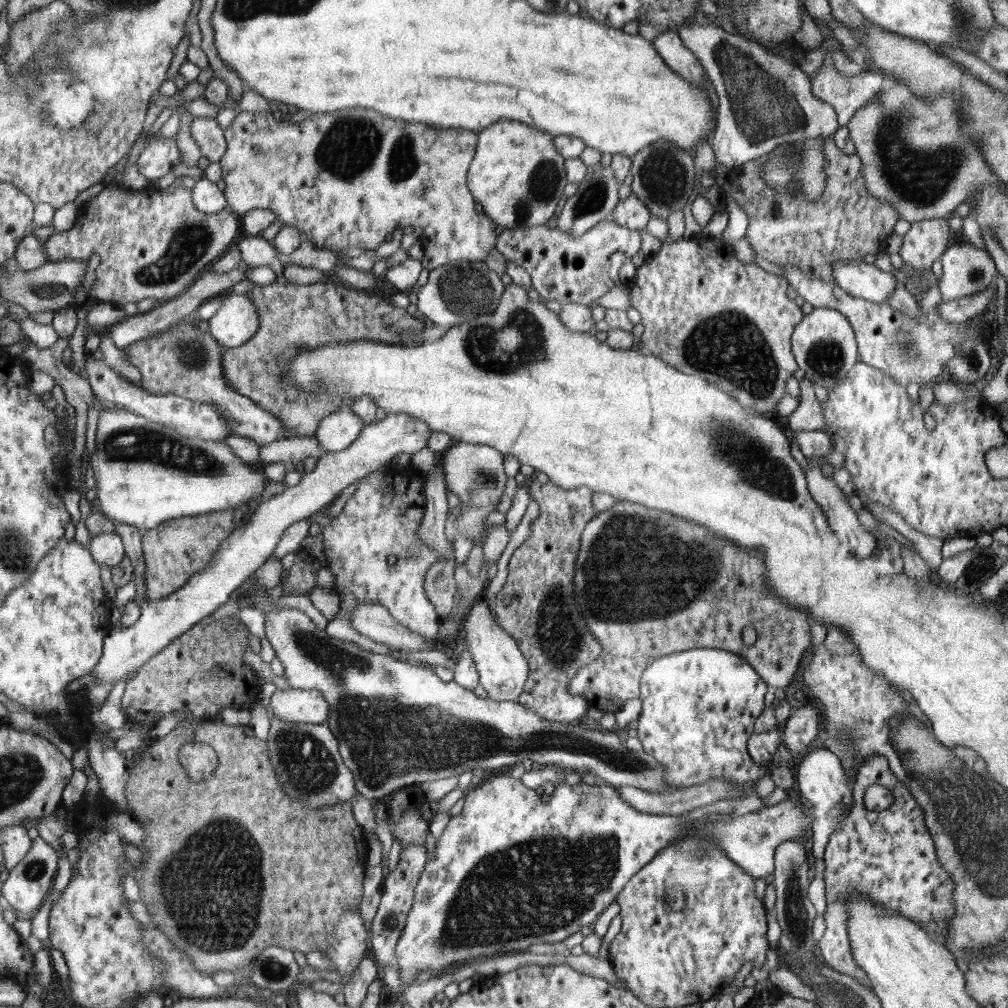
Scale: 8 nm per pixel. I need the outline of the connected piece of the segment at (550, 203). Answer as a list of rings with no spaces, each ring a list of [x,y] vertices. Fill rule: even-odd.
[[[501,120],[489,124],[477,134],[467,188],[479,210],[503,230],[521,230],[545,226],[567,186],[563,156],[555,150],[553,136],[521,122]]]

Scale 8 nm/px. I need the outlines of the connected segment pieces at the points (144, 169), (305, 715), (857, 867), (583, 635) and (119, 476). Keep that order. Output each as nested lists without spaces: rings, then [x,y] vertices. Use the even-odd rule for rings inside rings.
[[[175,138],[171,140],[153,140],[145,146],[139,156],[139,174],[145,176],[149,182],[167,176],[175,166],[183,164],[179,146]]]
[[[277,690],[271,696],[273,718],[293,724],[315,724],[327,718],[327,700],[315,690]]]
[[[885,756],[867,758],[857,772],[853,788],[853,802],[839,816],[839,826],[831,832],[829,842],[825,846],[823,862],[825,862],[825,900],[827,908],[823,914],[825,934],[817,944],[817,956],[835,972],[851,976],[859,980],[859,984],[871,990],[871,982],[867,974],[857,966],[851,954],[851,944],[847,938],[847,904],[839,900],[843,894],[861,892],[875,902],[881,902],[883,908],[897,912],[909,922],[917,926],[925,926],[927,922],[935,922],[933,938],[945,944],[947,938],[947,922],[955,916],[955,906],[951,900],[955,880],[941,868],[935,852],[933,838],[925,824],[925,814],[921,806],[909,794],[909,790],[897,782],[893,772],[889,770],[889,762]],[[871,784],[879,784],[893,794],[893,804],[885,812],[869,812],[863,804],[863,794]]]
[[[535,476],[527,480],[527,488],[529,498],[539,504],[539,518],[531,524],[531,536],[521,542],[509,558],[507,582],[495,596],[493,614],[519,646],[529,668],[527,682],[515,702],[527,712],[533,712],[539,720],[571,724],[587,714],[587,700],[583,700],[583,696],[571,696],[567,684],[601,652],[595,636],[587,630],[587,624],[581,622],[583,616],[579,616],[575,608],[577,600],[567,598],[573,590],[573,564],[579,552],[581,534],[585,524],[597,516],[597,510],[591,504],[591,488],[567,492],[551,482],[541,484]]]
[[[107,406],[99,412],[95,430],[95,452],[91,454],[91,470],[87,472],[89,496],[93,504],[97,504],[97,510],[109,520],[139,530],[151,530],[165,520],[227,512],[257,498],[265,488],[263,482],[267,480],[263,478],[265,462],[261,458],[259,464],[261,470],[255,472],[255,468],[239,460],[239,456],[235,456],[227,444],[217,444],[215,440],[195,440],[193,436],[185,434],[181,436],[181,432],[175,432],[171,426],[165,428],[163,424],[155,424],[143,416],[131,414],[127,408]]]

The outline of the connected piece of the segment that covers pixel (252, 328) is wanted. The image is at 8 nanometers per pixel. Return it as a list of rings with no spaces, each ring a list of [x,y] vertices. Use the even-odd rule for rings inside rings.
[[[227,292],[221,296],[221,308],[205,322],[209,334],[227,348],[239,348],[247,344],[259,330],[259,314],[255,306],[247,300],[247,294]]]

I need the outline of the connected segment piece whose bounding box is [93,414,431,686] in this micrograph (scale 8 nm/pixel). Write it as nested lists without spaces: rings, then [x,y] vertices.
[[[389,414],[387,418],[379,422],[365,424],[361,428],[359,436],[347,450],[325,454],[317,460],[317,466],[313,472],[303,474],[297,484],[285,488],[281,494],[271,496],[269,500],[263,500],[247,520],[247,524],[233,530],[233,534],[223,540],[209,560],[205,568],[199,572],[193,572],[189,582],[179,588],[173,594],[163,596],[159,602],[141,602],[141,616],[135,624],[127,628],[115,628],[111,636],[103,642],[103,658],[99,660],[93,676],[97,678],[97,686],[111,684],[115,686],[131,672],[137,672],[143,664],[147,664],[151,658],[155,658],[159,652],[163,652],[165,646],[169,646],[173,640],[183,636],[187,630],[191,630],[201,620],[209,618],[221,604],[229,600],[229,594],[239,588],[253,572],[257,572],[275,552],[275,546],[279,544],[283,532],[299,522],[307,520],[315,512],[323,512],[329,508],[329,504],[341,494],[343,488],[349,484],[359,482],[361,478],[369,476],[371,472],[379,472],[383,466],[391,462],[397,454],[409,454],[415,456],[419,450],[427,448],[431,428],[427,422],[421,422],[419,418],[413,418],[409,414]]]

